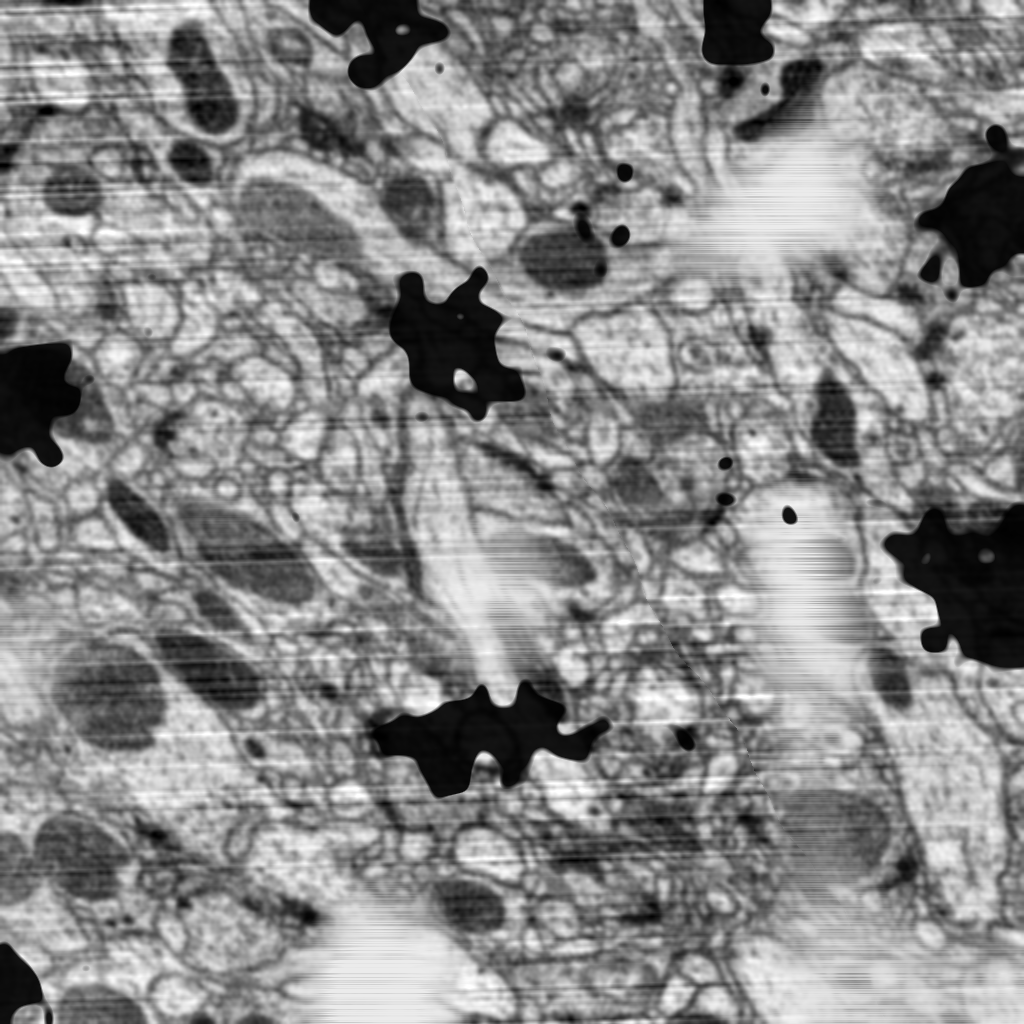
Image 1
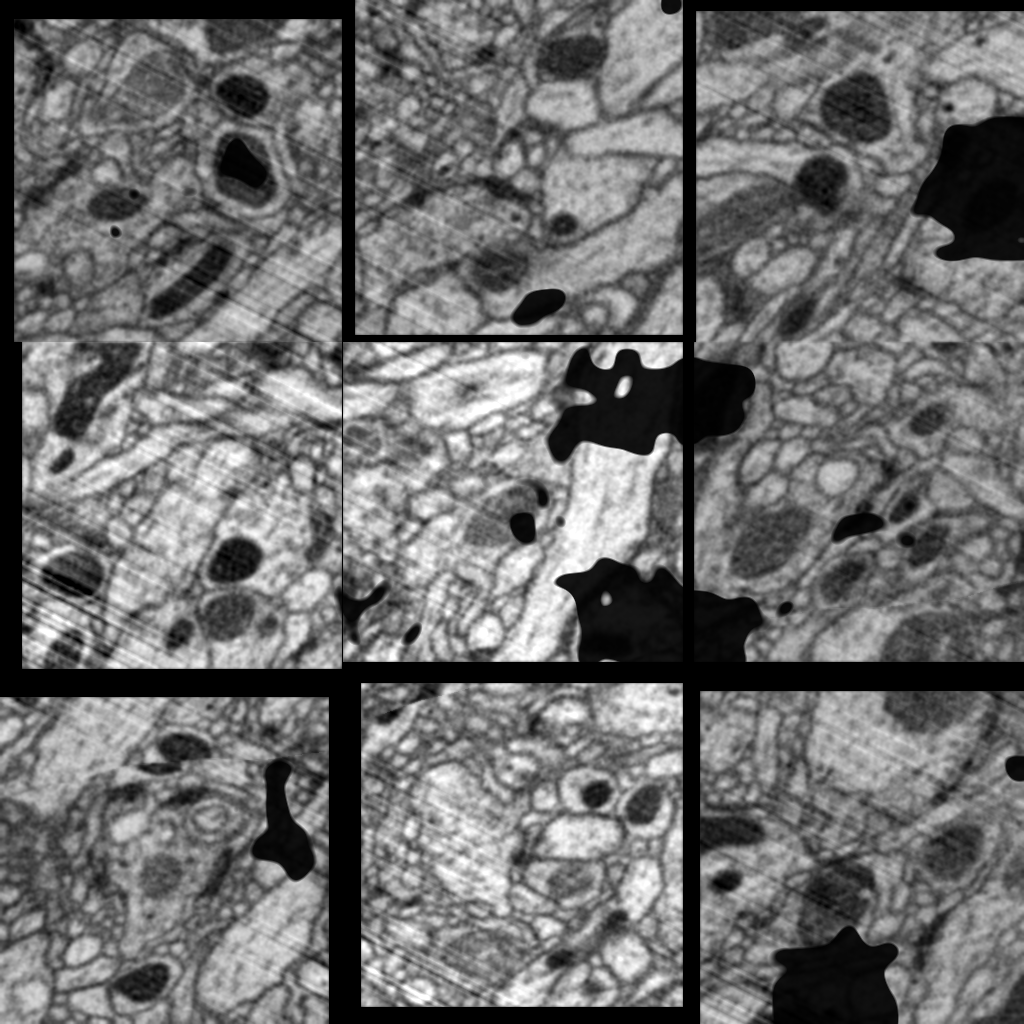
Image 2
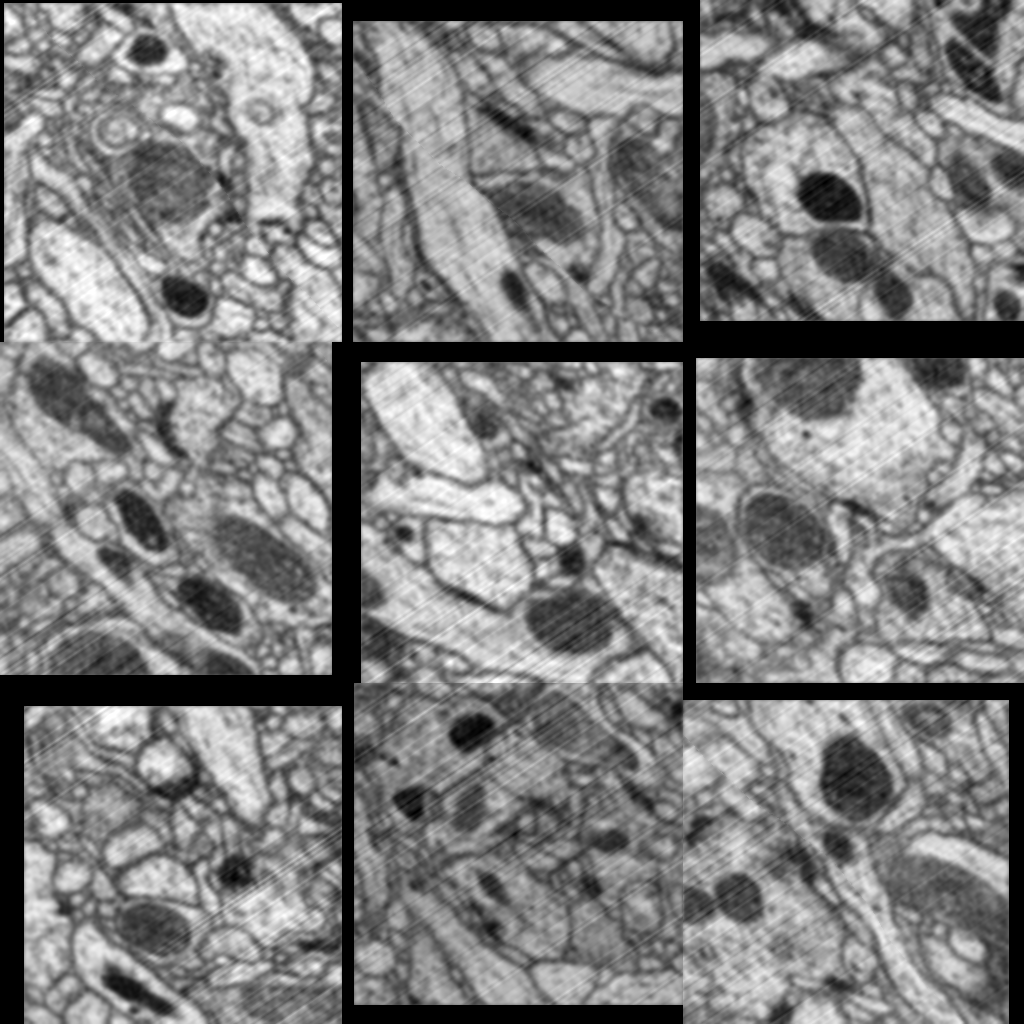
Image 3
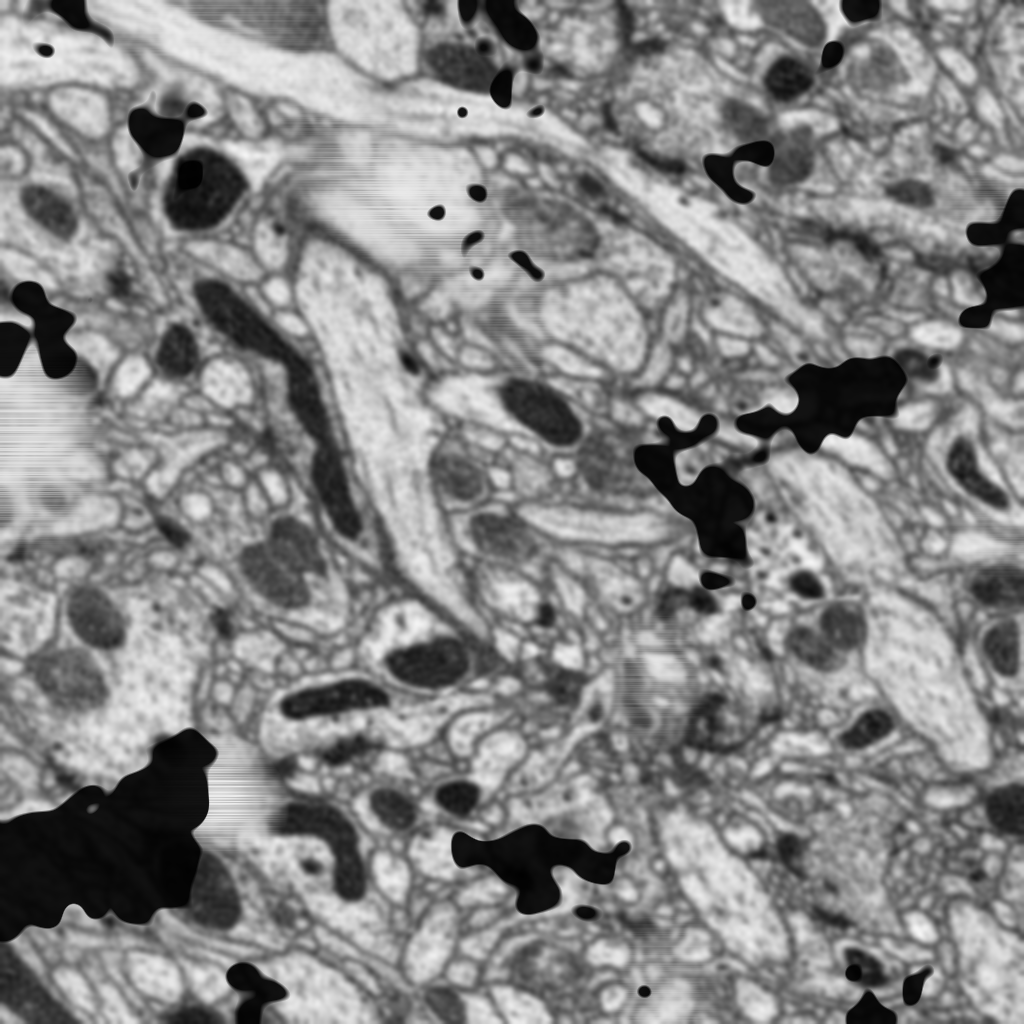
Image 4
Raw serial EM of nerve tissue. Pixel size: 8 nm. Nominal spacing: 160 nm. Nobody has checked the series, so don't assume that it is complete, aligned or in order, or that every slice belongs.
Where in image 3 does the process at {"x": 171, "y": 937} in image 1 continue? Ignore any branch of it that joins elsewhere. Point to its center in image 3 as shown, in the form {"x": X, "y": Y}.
{"x": 1016, "y": 545}

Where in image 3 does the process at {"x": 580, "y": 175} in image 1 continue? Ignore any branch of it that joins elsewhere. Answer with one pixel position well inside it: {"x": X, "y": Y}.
{"x": 561, "y": 529}

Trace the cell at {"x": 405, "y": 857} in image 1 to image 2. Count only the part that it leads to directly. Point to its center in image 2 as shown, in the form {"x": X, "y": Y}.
{"x": 589, "y": 791}

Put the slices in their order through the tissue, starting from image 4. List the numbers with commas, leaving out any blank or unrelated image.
4, 2, 3, 1

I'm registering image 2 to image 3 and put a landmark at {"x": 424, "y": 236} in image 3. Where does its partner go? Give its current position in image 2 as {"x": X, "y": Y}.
{"x": 639, "y": 522}

